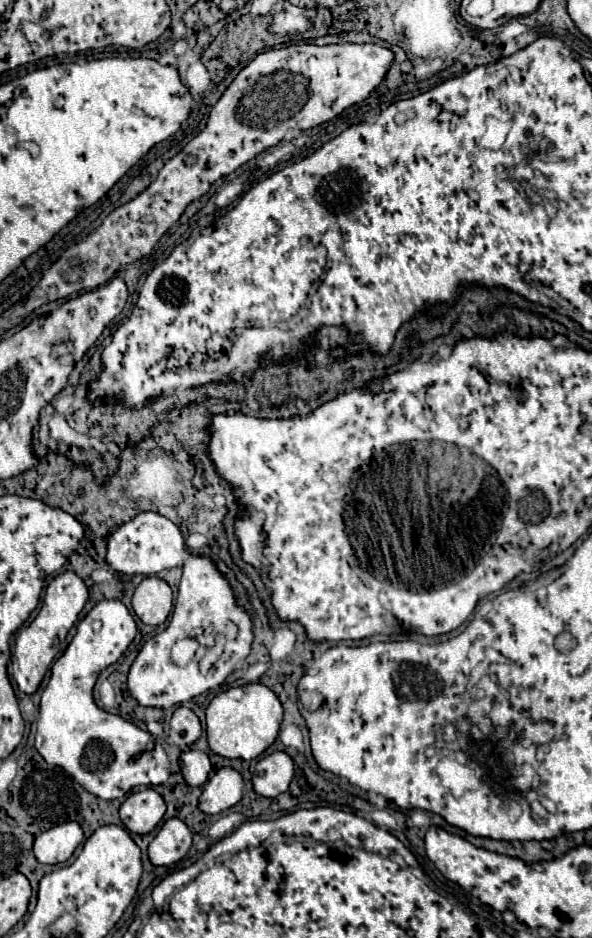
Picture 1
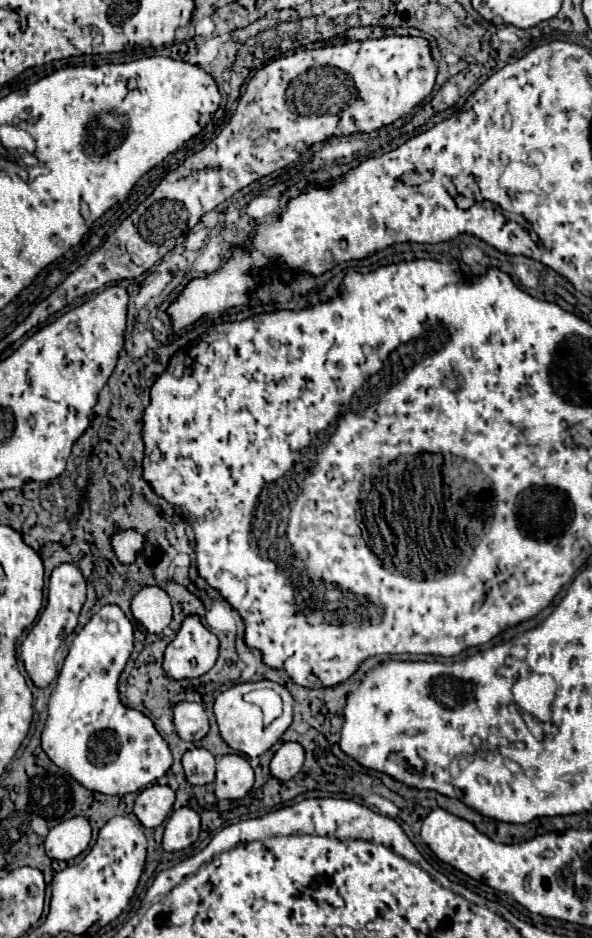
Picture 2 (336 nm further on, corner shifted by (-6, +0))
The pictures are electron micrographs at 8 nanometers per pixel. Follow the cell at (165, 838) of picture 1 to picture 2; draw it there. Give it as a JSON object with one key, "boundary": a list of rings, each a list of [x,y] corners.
{"boundary":[[[183,806],[175,810],[165,826],[163,848],[167,852],[175,852],[191,846],[199,836],[199,828],[201,828],[201,818],[193,808]]]}

